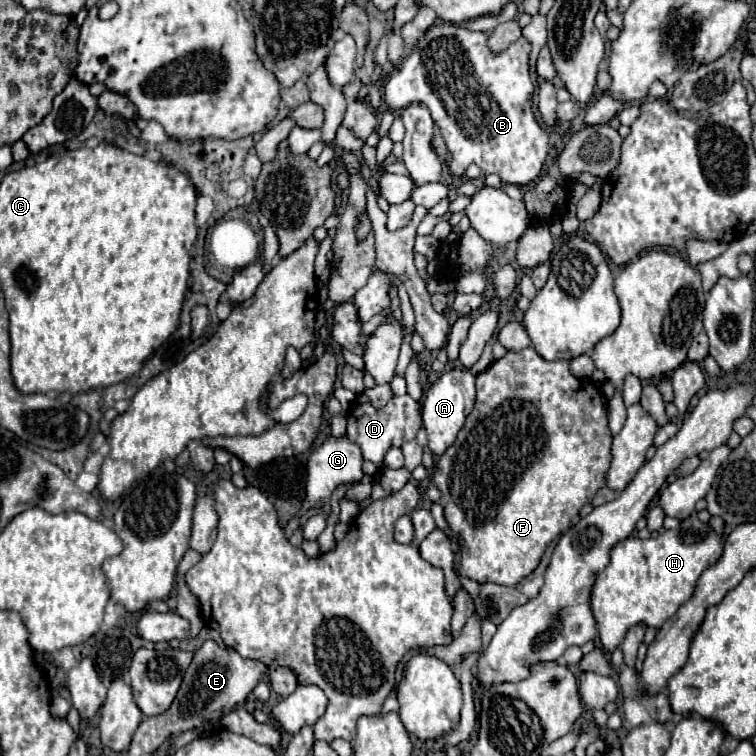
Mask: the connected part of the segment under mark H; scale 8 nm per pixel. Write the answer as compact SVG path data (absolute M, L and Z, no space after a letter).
M696 515L658 537L638 539L636 535L630 535L616 543L610 551L610 563L596 577L590 595L602 649L612 653L620 647L626 631L636 623L660 629L692 597L700 573L712 567L722 551L724 537L716 535L708 523L698 521Z

